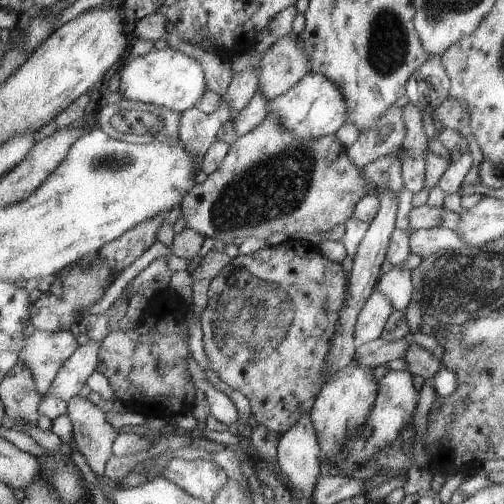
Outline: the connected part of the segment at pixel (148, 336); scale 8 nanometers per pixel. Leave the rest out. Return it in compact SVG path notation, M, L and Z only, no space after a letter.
M211 249L193 274L190 303L185 303L170 291L158 293L148 300L136 326L126 331L114 328L99 344L96 371L106 376L115 396L127 410L139 412L146 418L158 416L169 420L192 408L197 389L187 369L191 352L186 315L188 311L197 317L202 314L208 302L209 284L230 261L224 250Z

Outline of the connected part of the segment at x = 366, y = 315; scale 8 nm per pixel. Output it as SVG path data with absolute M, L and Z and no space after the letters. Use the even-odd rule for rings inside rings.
M374 291L364 303L355 324L355 344L360 346L380 338L392 314L392 303L381 292Z

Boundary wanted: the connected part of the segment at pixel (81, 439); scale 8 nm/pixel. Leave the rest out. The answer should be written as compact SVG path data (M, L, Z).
M73 396L67 402L66 413L73 426L75 447L101 480L102 488L106 482L105 466L113 455L113 444L120 430L112 427L105 419L106 413L86 397Z

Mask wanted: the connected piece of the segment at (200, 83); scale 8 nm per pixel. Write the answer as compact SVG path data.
M152 49L144 56L132 57L119 70L118 92L124 99L140 101L167 108L182 114L186 109L197 106L207 91L207 82L201 64L189 55L165 49Z

